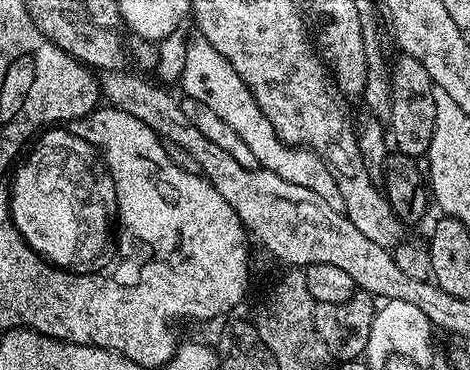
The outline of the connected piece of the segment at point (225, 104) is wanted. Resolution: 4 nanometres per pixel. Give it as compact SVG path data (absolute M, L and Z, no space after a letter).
M200 33L194 34L187 45L187 59L179 80L179 87L182 87L182 94L185 97L207 103L207 107L215 115L219 115L229 127L235 130L236 134L243 139L243 143L251 148L258 166L271 170L289 183L307 187L308 190L313 188L313 171L319 169L313 161L321 158L322 154L309 147L291 146L279 140L278 133L255 101L250 88L231 67L229 61L215 51L211 43L207 43L207 39Z

